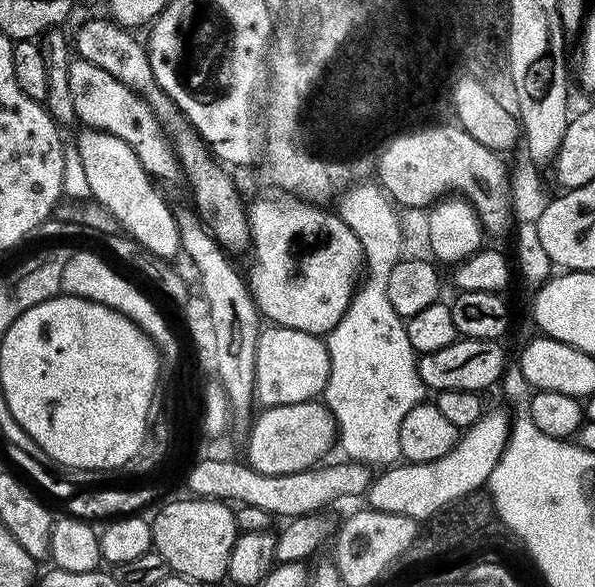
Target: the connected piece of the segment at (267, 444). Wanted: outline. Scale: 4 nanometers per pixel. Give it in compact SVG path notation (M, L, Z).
M321 401L296 403L295 405L275 405L264 408L252 420L252 428L247 435L249 456L247 462L264 475L282 475L296 471L308 471L321 459L338 438L337 422L328 407Z

